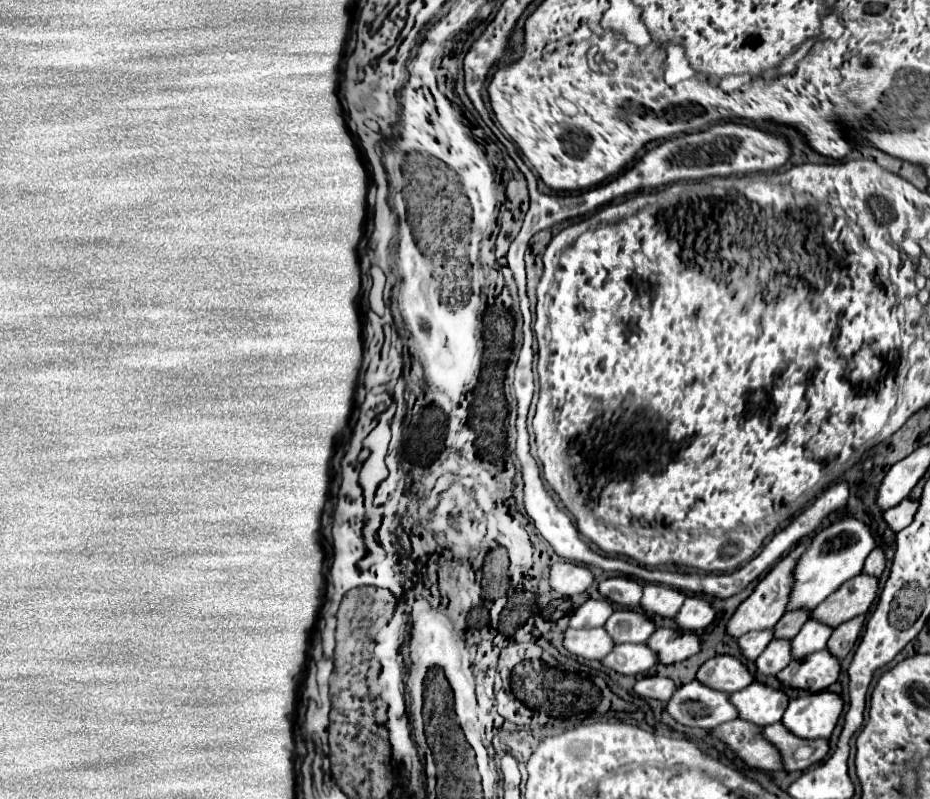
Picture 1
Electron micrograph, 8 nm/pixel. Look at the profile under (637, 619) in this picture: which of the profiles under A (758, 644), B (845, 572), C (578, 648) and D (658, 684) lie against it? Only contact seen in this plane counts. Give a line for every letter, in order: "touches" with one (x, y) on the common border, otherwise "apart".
A: apart
B: apart
C: touches (608, 635)
D: apart

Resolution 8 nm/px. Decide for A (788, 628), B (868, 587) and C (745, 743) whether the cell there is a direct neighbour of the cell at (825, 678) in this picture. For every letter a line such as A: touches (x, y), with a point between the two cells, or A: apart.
A: apart
B: apart
C: apart

